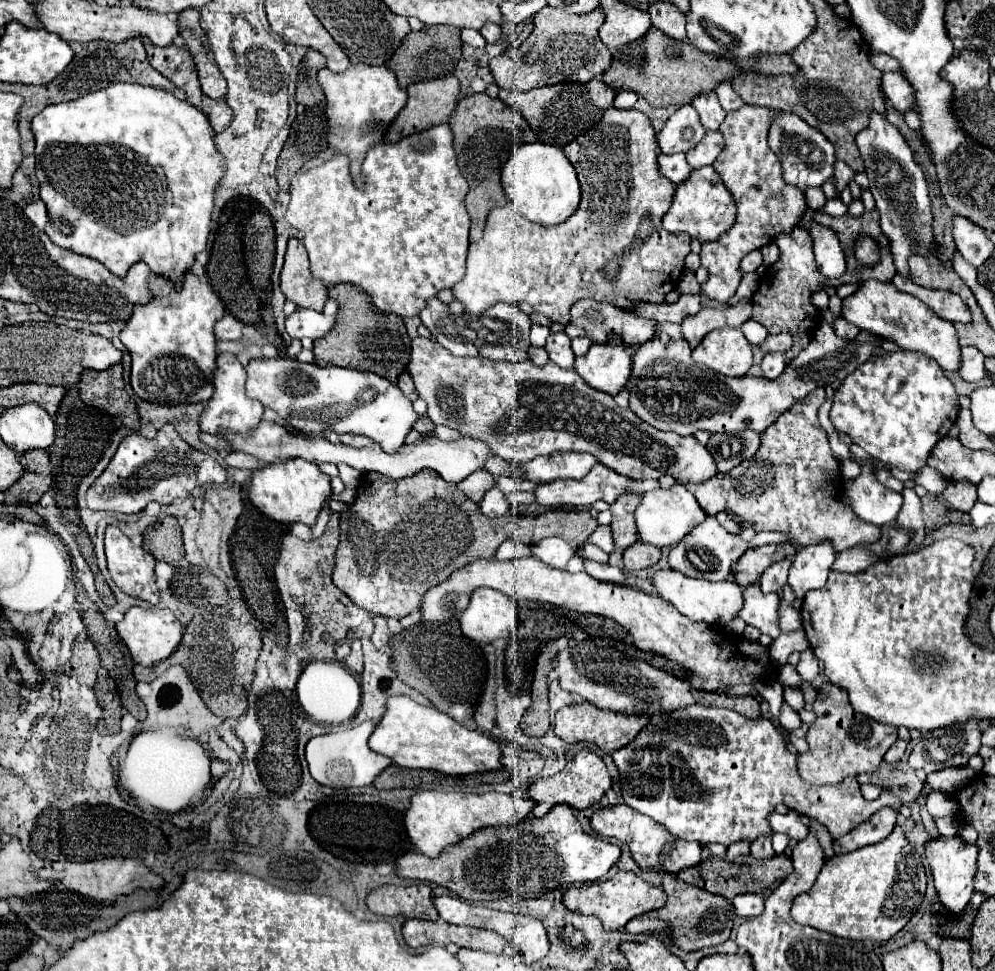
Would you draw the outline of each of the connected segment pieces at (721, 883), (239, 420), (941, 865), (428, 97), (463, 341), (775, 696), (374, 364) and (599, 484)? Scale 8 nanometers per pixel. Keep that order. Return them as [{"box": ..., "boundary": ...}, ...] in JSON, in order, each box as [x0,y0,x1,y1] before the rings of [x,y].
[{"box":[677,855,793,901],"boundary":[[[775,855],[775,857],[767,859],[767,861],[757,861],[757,865],[747,865],[747,863],[737,865],[737,863],[727,863],[725,859],[709,857],[705,861],[701,861],[699,865],[691,867],[691,869],[679,871],[677,879],[685,881],[689,885],[707,889],[709,893],[727,897],[731,901],[735,895],[741,895],[741,893],[765,893],[775,881],[783,881],[791,873],[791,869],[793,869],[791,859],[785,857],[785,855]]]},{"box":[199,353,263,435],"boundary":[[[223,353],[217,357],[217,369],[213,371],[213,389],[213,397],[205,403],[205,409],[199,417],[201,431],[215,435],[219,429],[229,429],[243,435],[259,425],[263,417],[263,405],[245,395],[245,369],[233,353]]]},{"box":[925,835,979,915],"boundary":[[[959,835],[931,839],[925,845],[925,859],[931,867],[939,901],[953,915],[963,913],[963,909],[969,905],[969,899],[975,891],[973,889],[973,879],[975,879],[975,873],[977,873],[977,853],[979,853],[977,845],[963,843]]]},{"box":[385,75,459,143],"boundary":[[[447,75],[443,79],[435,79],[435,81],[423,81],[423,83],[413,83],[411,87],[407,87],[407,95],[409,101],[403,107],[403,111],[399,113],[399,117],[393,121],[389,133],[385,135],[387,143],[395,143],[407,135],[425,131],[429,127],[447,123],[455,105],[457,105],[457,97],[459,97],[459,79],[455,75]]]},{"box":[419,297,531,361],"boundary":[[[437,297],[427,301],[427,307],[419,313],[423,325],[433,333],[439,345],[449,349],[453,355],[461,357],[485,357],[491,361],[523,361],[527,359],[529,349],[529,329],[531,321],[519,307],[511,303],[497,303],[489,307],[481,315],[453,315],[447,311],[447,305],[441,303]]]},{"box":[757,683,788,742],"boundary":[[[763,683],[763,685],[757,687],[757,691],[759,691],[759,695],[769,703],[770,720],[779,735],[781,735],[783,741],[787,742],[788,734],[779,722],[780,709],[781,705],[783,705],[783,689],[781,689],[781,685],[777,685],[777,683]]]},{"box":[313,283,411,385],"boundary":[[[339,283],[339,285],[329,285],[327,289],[329,297],[339,303],[339,313],[335,319],[335,329],[327,333],[327,337],[315,341],[313,345],[315,363],[319,367],[339,365],[357,371],[371,371],[395,385],[397,377],[407,369],[411,355],[411,339],[405,331],[403,319],[395,313],[391,315],[377,311],[369,295],[361,291],[357,285]]]},{"box":[533,463,631,507],"boundary":[[[597,463],[587,477],[575,479],[559,479],[533,489],[535,501],[539,505],[555,507],[555,505],[573,505],[573,507],[589,507],[595,501],[615,503],[617,497],[629,493],[631,489],[617,489],[617,473],[601,463]]]}]

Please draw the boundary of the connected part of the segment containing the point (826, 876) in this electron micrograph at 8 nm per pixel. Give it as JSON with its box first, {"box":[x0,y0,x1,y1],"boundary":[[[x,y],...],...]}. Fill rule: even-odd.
{"box":[791,825,925,943],"boundary":[[[895,825],[887,839],[825,861],[811,891],[793,901],[791,917],[799,925],[809,925],[837,937],[883,943],[909,923],[923,897],[925,867],[921,855],[905,839],[903,829]]]}

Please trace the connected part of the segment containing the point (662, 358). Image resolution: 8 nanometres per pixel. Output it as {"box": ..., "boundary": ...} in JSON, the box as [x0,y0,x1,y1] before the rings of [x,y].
{"box":[625,321,883,435],"boundary":[[[823,321],[813,333],[809,347],[803,349],[783,371],[783,379],[769,381],[751,375],[723,377],[721,373],[695,365],[691,359],[691,347],[683,341],[679,325],[661,323],[655,337],[639,345],[633,355],[631,377],[625,385],[629,391],[629,409],[645,423],[679,435],[695,435],[697,431],[739,433],[745,429],[763,433],[795,401],[809,395],[815,387],[825,385],[831,375],[845,379],[847,373],[863,365],[883,341],[883,337],[867,331],[861,331],[853,341],[839,339],[835,327]]]}

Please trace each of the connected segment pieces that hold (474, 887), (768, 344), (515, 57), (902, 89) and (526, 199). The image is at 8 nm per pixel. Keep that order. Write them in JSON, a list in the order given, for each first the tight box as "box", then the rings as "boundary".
[{"box":[397,805,621,901],"boundary":[[[557,805],[541,819],[527,817],[519,821],[517,825],[479,829],[469,839],[463,839],[455,845],[445,847],[437,859],[429,859],[423,853],[405,853],[397,861],[397,875],[407,879],[433,881],[441,887],[447,887],[449,891],[457,893],[461,899],[467,899],[467,901],[495,901],[503,897],[531,899],[531,897],[539,897],[541,893],[547,893],[549,889],[559,889],[559,885],[561,889],[565,889],[567,883],[597,881],[615,865],[619,855],[621,855],[619,845],[587,835],[579,827],[579,821],[569,809],[569,805]]]},{"box":[758,333,793,354],"boundary":[[[779,333],[779,335],[767,335],[767,339],[759,343],[758,347],[764,354],[773,353],[773,351],[785,353],[791,347],[791,343],[793,343],[791,333]]]},{"box":[489,7,611,91],"boundary":[[[543,7],[535,13],[535,29],[523,45],[517,49],[507,49],[489,61],[495,83],[505,89],[529,91],[533,87],[567,81],[585,83],[603,75],[611,65],[611,53],[597,35],[603,21],[605,17],[601,9],[595,9],[587,15],[573,15],[555,7]]]},{"box":[883,73,915,115],"boundary":[[[883,73],[883,93],[893,107],[905,115],[915,107],[915,89],[901,73]]]},{"box":[503,143,581,225],"boundary":[[[527,143],[513,151],[505,169],[503,169],[503,187],[511,203],[517,205],[517,211],[539,225],[559,225],[575,213],[579,207],[581,187],[577,173],[565,153],[555,145],[545,143]]]}]

